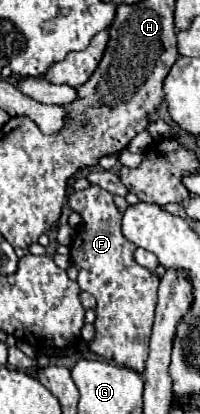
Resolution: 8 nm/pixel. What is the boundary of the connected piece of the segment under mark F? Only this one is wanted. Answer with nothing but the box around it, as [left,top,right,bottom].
[70,187,158,373]

